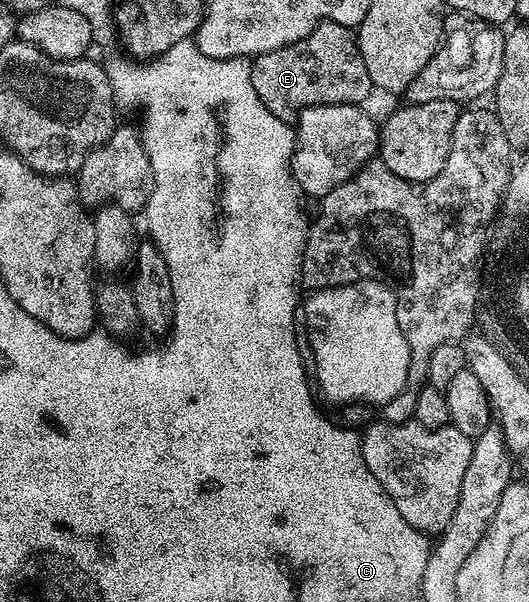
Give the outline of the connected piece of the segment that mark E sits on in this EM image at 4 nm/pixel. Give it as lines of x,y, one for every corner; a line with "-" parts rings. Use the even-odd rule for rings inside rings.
330,20
325,21
311,34
307,34
307,38
256,57
251,64
251,82
263,106
267,106
267,110
271,110
275,118
286,122
296,121
304,108
314,108
320,104
364,105
369,92
374,91
371,78
367,74
367,65
363,62
363,54
357,45
356,31

